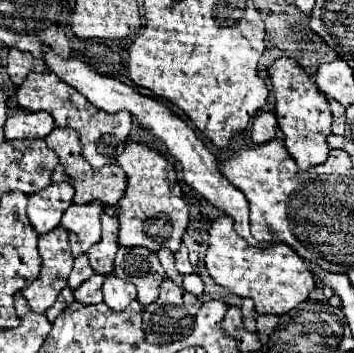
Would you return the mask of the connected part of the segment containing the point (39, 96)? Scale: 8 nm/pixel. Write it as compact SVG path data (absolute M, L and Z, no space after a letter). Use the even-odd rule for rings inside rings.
M30 72L26 76L26 80L22 82L22 86L18 86L16 100L28 112L46 110L48 114L52 114L56 126L74 128L78 132L78 136L80 136L82 156L94 168L102 168L106 164L116 162L116 158L122 154L122 148L124 148L126 138L130 134L130 128L132 128L130 112L118 112L118 114L102 112L100 108L90 104L86 100L86 96L82 96L76 88L72 88L70 84L60 80L54 72L42 72L42 74Z

